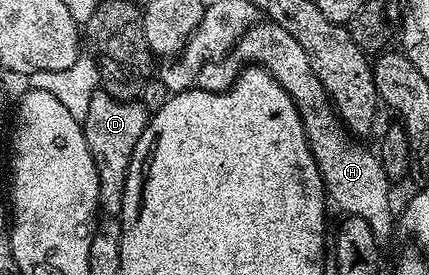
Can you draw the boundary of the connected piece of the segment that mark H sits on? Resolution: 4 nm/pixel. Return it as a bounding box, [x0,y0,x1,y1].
[195,19,395,245]

